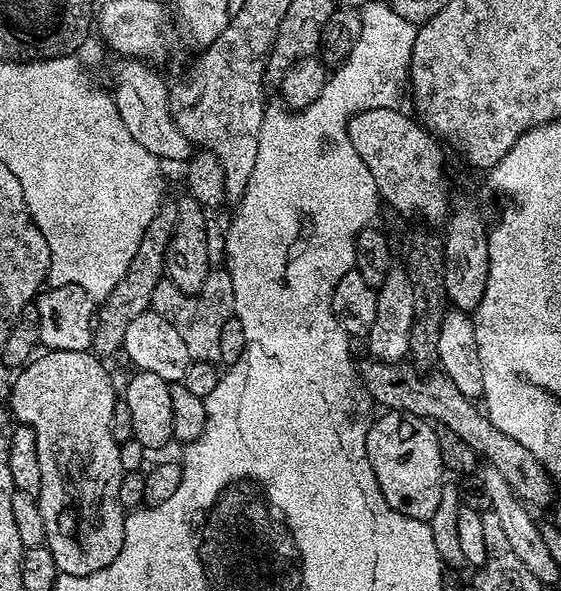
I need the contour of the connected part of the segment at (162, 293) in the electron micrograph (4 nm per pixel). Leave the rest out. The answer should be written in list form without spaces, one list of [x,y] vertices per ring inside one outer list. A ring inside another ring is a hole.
[[[209,273],[208,278],[202,284],[199,293],[184,294],[174,283],[162,280],[154,288],[151,309],[162,315],[174,328],[178,328],[178,336],[186,343],[186,352],[197,362],[220,362],[219,341],[221,339],[221,327],[218,319],[221,317],[220,309],[229,305],[232,296],[232,282],[227,273]]]

